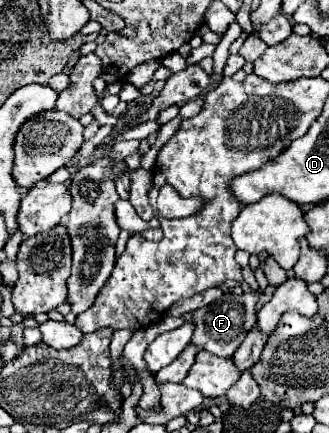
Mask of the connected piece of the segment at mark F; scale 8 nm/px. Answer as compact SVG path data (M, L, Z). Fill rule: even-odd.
M226 293L224 297L220 297L218 301L196 309L192 313L192 323L194 323L194 335L192 335L192 343L198 349L206 349L218 357L232 357L236 347L244 341L246 333L252 329L252 325L256 323L256 301L258 301L258 293L242 293L242 295L230 295Z

